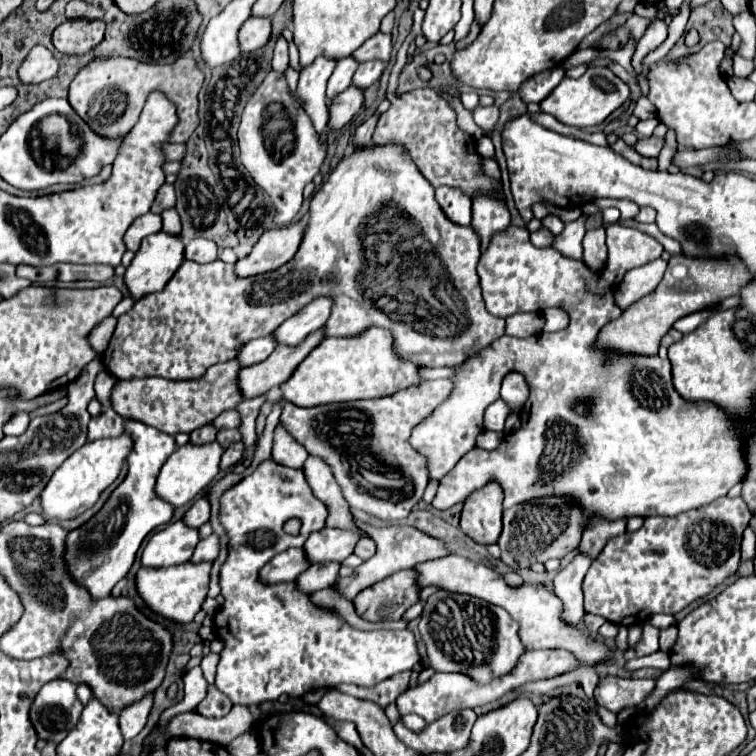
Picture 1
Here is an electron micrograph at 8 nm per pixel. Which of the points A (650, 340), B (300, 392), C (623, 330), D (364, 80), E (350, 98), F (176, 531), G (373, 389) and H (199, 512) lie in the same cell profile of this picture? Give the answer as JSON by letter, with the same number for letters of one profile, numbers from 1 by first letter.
{"A":1,"B":2,"C":1,"D":3,"E":4,"F":5,"G":2,"H":6}

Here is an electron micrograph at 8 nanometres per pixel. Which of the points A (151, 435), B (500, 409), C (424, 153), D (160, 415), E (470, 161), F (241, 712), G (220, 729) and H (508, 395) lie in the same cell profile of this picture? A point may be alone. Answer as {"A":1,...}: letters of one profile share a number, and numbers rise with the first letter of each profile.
{"A":1,"B":2,"C":3,"D":4,"E":3,"F":5,"G":5,"H":6}

